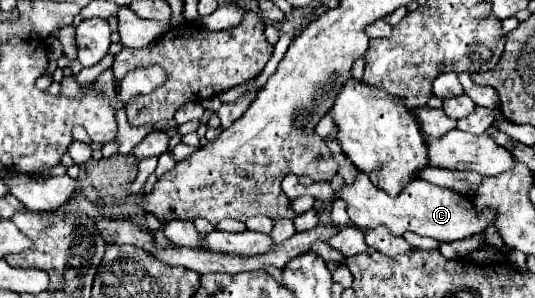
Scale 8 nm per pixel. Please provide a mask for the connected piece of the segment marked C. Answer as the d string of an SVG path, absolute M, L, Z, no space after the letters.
M358 173L358 177L350 185L344 183L340 191L334 191L330 183L312 183L308 185L308 189L316 193L314 199L320 203L332 205L336 199L342 199L346 203L346 211L352 223L364 231L374 229L378 225L386 225L394 235L414 231L424 237L434 237L436 241L456 241L482 233L494 221L494 213L490 213L490 209L486 209L486 213L476 213L470 199L464 199L460 193L436 187L422 179L410 181L396 197L376 187L364 173Z

